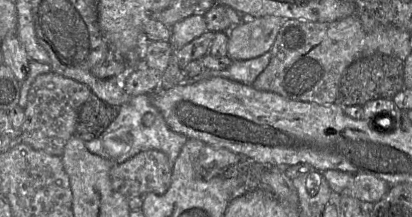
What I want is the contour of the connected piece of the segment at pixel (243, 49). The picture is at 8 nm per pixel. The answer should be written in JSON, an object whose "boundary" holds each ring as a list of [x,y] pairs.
{"boundary":[[[278,16],[244,18],[228,31],[227,56],[248,60],[269,52],[284,21]]]}

